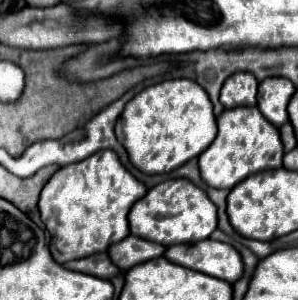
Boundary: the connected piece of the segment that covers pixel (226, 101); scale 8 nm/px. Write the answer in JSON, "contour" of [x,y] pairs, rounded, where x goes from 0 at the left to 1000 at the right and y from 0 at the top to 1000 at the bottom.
{"contour":[[[782,243],[748,297],[742,297],[742,343],[755,363],[775,357],[842,357],[856,350],[862,323],[862,263],[842,243]]]}

